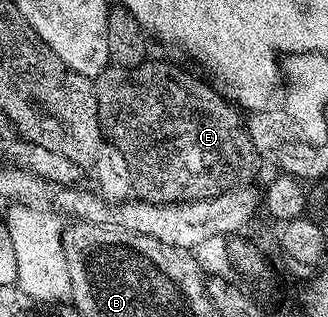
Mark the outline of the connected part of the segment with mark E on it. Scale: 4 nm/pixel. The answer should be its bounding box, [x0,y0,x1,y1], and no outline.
[93,60,258,204]

